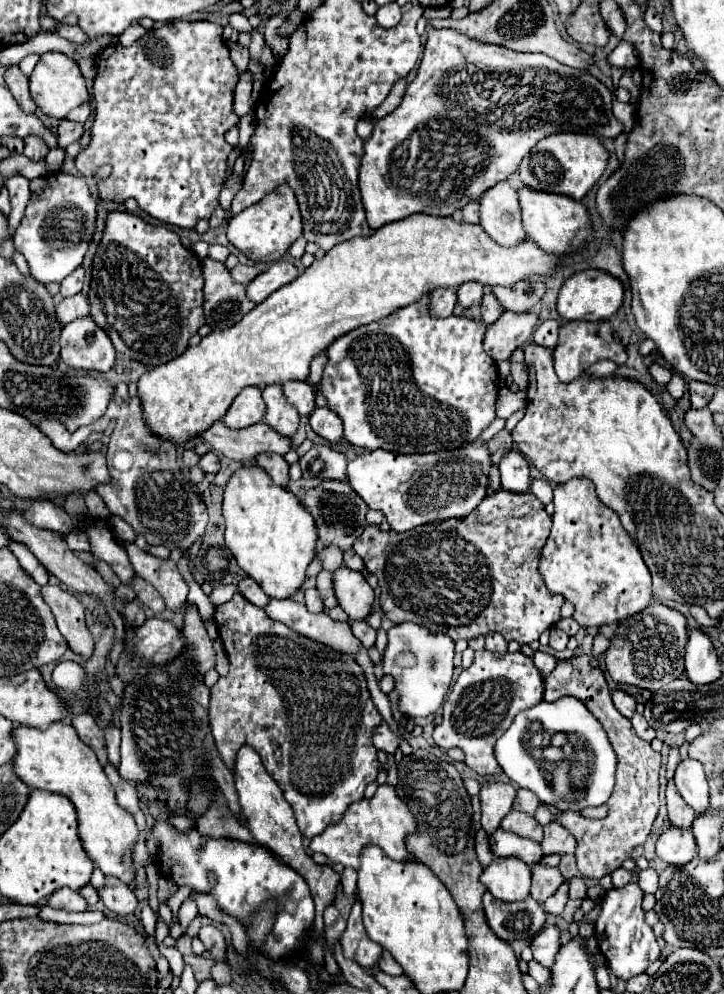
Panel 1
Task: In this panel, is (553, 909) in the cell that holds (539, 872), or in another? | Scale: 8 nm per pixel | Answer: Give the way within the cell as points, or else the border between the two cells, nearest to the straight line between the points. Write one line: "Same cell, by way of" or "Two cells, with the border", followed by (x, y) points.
Two cells, with the border (542, 905), (566, 881)

